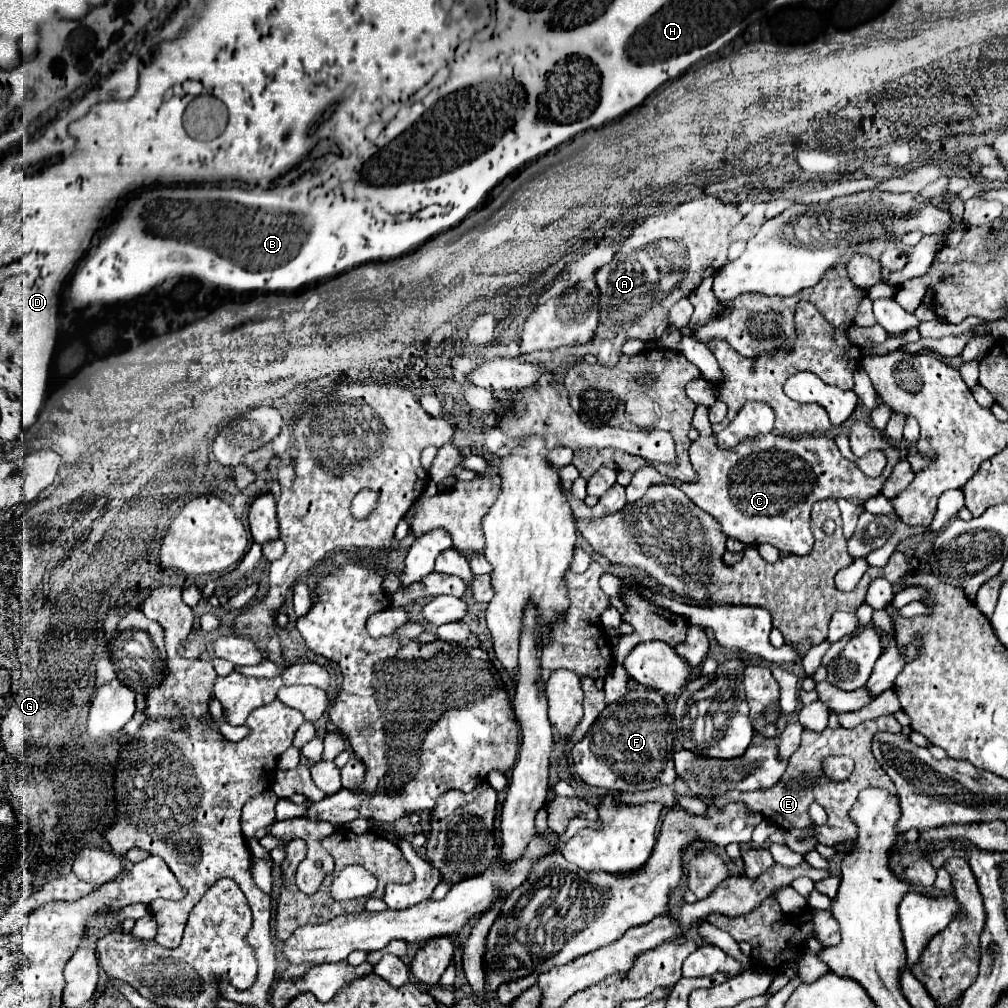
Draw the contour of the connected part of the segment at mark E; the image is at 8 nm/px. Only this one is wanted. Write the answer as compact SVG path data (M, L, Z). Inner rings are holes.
M887 715L887 717L873 719L873 721L865 721L865 723L857 725L855 729L843 729L843 727L831 729L831 727L827 727L821 733L803 731L799 749L791 755L787 771L783 773L781 781L773 789L757 789L757 791L747 791L747 793L727 791L719 797L705 797L705 803L721 809L727 803L741 801L741 803L745 803L747 809L761 813L763 817L767 817L769 821L773 821L781 829L813 829L815 837L821 837L825 833L825 841L819 841L821 845L833 847L839 841L855 841L857 827L849 821L849 809L853 807L857 793L865 787L879 787L879 789L889 789L891 793L895 793L891 779L881 769L881 765L877 765L877 759L871 753L871 739L877 731L901 733L901 725L897 723L897 719L893 715ZM831 755L847 755L855 761L855 771L851 773L851 777L847 781L831 783L823 775L821 759L831 757ZM811 803L819 803L827 811L825 825L813 825L813 821L809 817L809 805Z

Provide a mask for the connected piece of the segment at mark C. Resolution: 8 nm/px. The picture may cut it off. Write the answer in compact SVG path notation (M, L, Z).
M865 423L865 451L861 449L861 455L871 451L871 449L881 449L887 455L887 467L879 477L865 477L865 473L861 473L857 469L855 463L847 461L835 441L831 441L831 437L827 435L809 435L809 437L781 437L775 433L767 433L761 437L745 437L745 441L741 441L741 445L737 445L737 449L717 449L717 437L709 435L709 437L699 437L697 441L691 443L691 465L695 467L699 481L697 483L675 483L697 507L701 507L703 511L707 511L709 515L713 515L721 527L723 533L727 537L733 537L737 541L741 541L743 545L761 545L761 543L769 543L773 547L777 547L781 553L791 553L791 555L809 555L813 549L813 535L809 529L809 513L811 513L811 505L821 501L821 499L847 499L853 505L865 505L867 499L875 497L883 483L887 481L893 465L899 461L901 451L891 445L891 441L887 439L885 433L873 429L871 425Z

